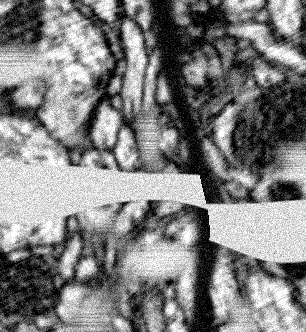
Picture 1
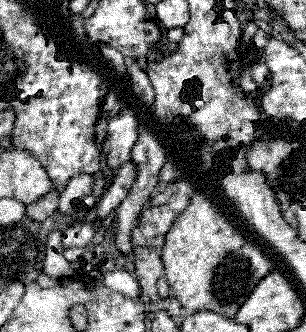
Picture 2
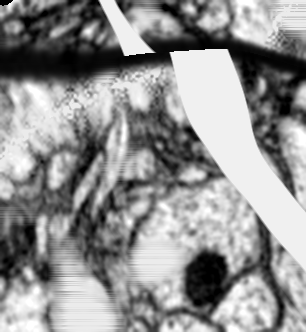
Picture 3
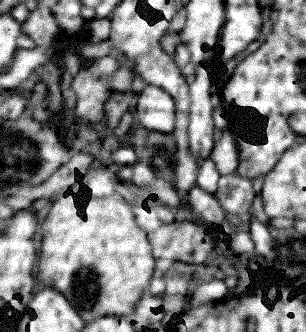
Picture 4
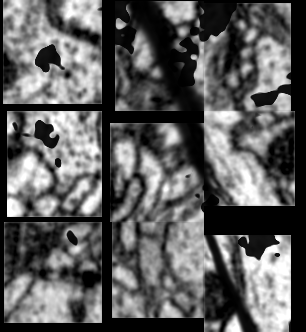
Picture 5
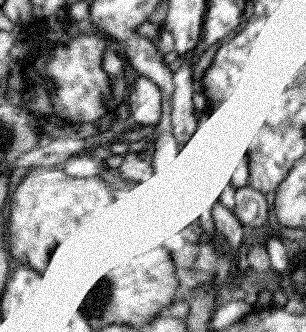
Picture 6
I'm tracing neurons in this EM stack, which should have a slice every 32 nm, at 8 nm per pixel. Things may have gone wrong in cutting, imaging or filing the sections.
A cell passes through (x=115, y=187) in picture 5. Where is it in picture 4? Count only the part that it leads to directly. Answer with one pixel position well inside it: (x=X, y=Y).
(x=200, y=128)

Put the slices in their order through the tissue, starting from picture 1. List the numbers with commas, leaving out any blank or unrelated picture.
1, 4, 6, 3, 2, 5

